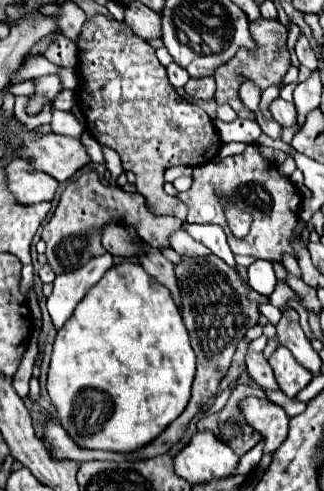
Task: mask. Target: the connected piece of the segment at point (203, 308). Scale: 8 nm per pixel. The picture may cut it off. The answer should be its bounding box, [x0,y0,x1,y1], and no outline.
[134,256,268,458]

